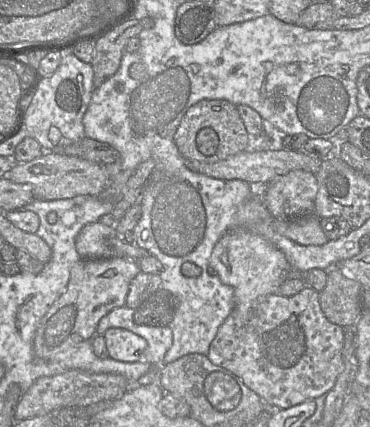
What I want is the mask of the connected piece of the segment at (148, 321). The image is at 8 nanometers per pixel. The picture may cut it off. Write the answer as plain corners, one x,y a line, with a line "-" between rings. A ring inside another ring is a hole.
159,289
150,295
134,312
134,322
154,327
169,326
176,314
174,296

